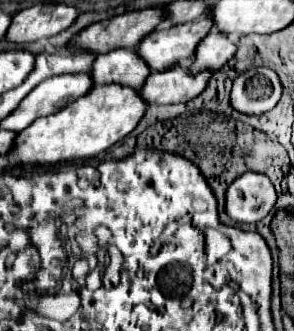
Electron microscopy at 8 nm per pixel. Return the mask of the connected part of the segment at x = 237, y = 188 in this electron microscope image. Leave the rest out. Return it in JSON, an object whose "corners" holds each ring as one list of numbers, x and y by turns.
{"corners":[[244,172,226,190,226,212,236,222,260,222,274,208,274,204,274,184,260,172]]}

